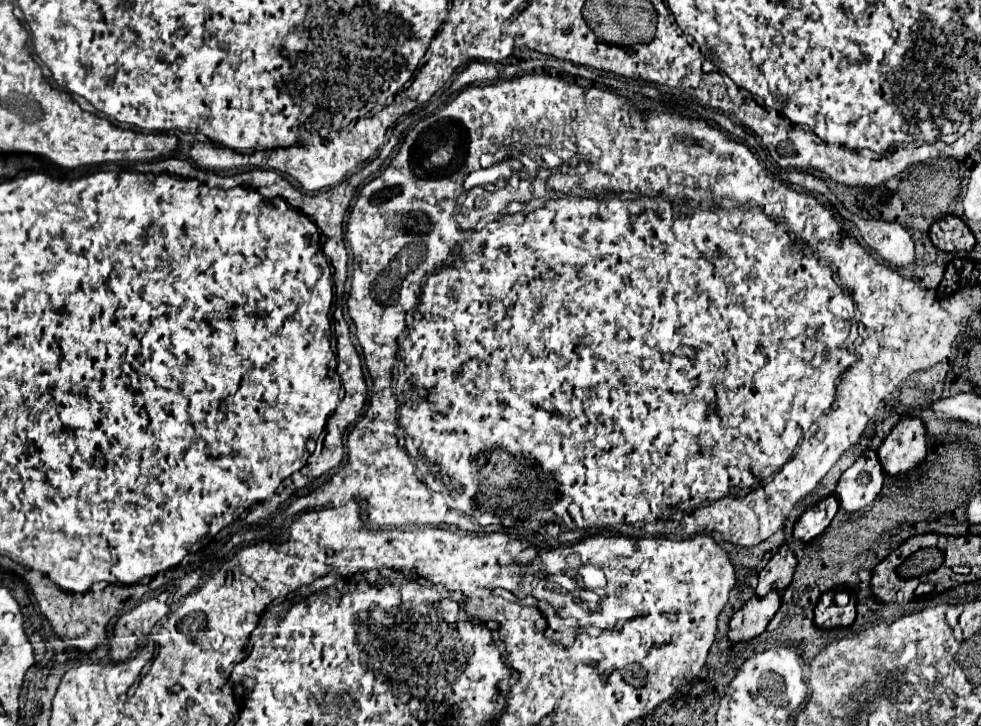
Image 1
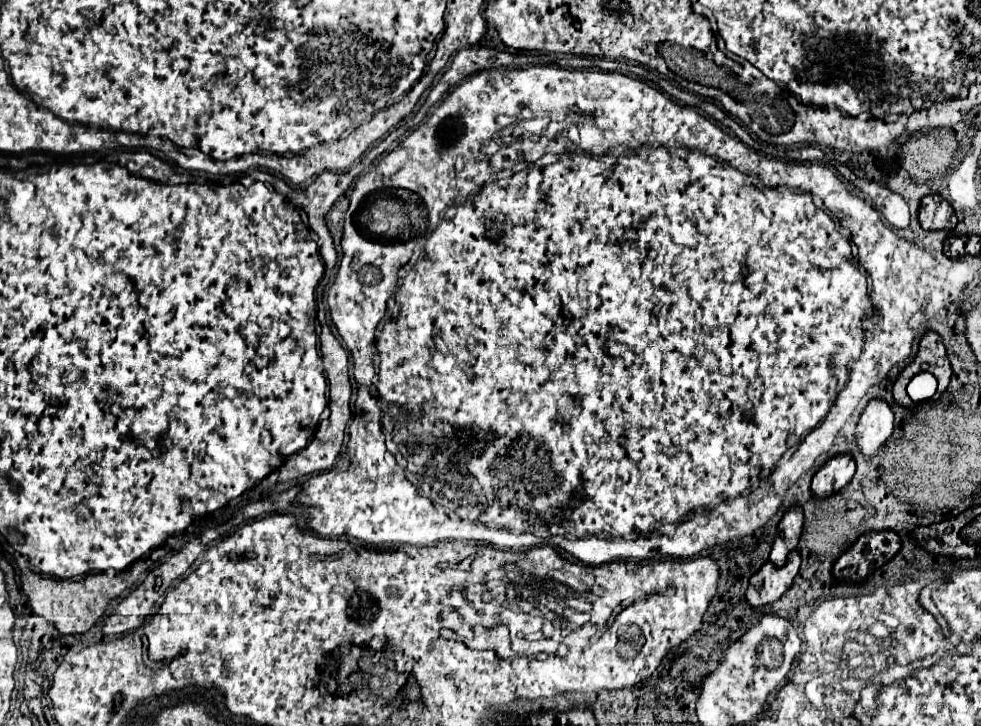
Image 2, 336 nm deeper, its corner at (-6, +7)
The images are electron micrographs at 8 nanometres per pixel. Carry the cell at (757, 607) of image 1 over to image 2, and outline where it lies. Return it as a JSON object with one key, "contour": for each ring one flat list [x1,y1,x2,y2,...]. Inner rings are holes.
{"contour":[[798,551,790,553,784,567,774,567,772,563,762,565,762,569,750,577,750,585,746,591,748,603,752,607,758,607,778,601,792,587,798,569,800,569]]}

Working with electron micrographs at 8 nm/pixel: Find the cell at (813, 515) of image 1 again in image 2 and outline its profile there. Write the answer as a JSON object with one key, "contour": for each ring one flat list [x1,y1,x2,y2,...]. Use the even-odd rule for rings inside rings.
{"contour":[[836,455,812,477,812,495,818,499,832,497,842,487,846,487,856,471,854,459,846,455]]}

